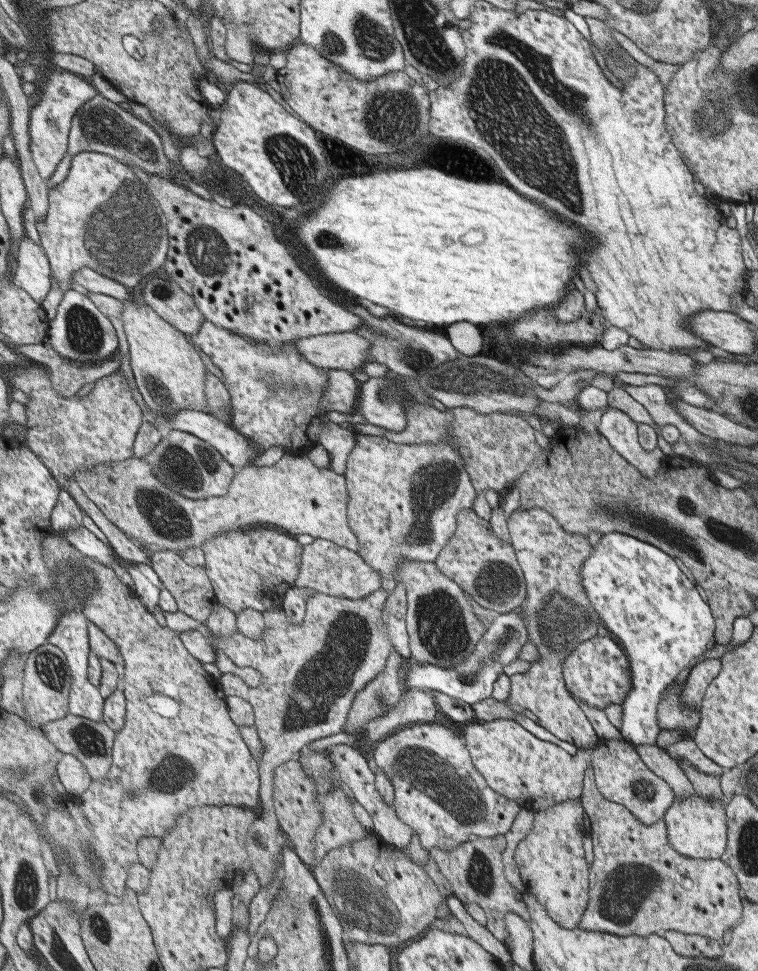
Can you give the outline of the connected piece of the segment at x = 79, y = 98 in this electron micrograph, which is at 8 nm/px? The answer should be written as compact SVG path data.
M62 70L48 77L48 80L45 82L44 94L40 98L35 98L37 105L34 105L33 117L31 118L32 154L34 154L34 159L36 159L40 167L40 172L43 177L49 179L56 174L58 166L62 164L62 160L66 158L66 154L70 151L70 139L75 116L86 102L94 100L98 95L99 92L96 86L91 84L90 79L73 74L72 72L64 72Z

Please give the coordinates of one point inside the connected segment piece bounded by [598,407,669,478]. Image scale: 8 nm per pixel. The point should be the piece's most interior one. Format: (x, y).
(617, 426)

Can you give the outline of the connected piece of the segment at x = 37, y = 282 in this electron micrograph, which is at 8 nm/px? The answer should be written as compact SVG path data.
M27 234L18 256L18 268L12 281L42 303L52 290L53 266L46 249Z

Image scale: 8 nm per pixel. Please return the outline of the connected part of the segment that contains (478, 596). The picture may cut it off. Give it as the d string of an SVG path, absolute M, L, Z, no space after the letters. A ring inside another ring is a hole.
M472 510L460 511L455 535L447 542L435 564L442 574L460 585L482 608L508 614L522 607L527 598L527 581L511 543L502 542L490 526Z

